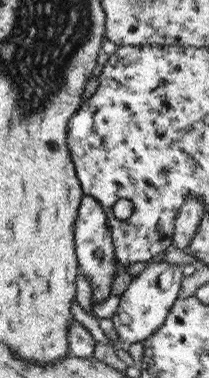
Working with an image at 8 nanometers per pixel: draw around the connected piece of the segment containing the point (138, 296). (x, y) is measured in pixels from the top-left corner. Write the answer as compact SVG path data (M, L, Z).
M163 260L159 263L145 263L142 273L134 276L132 282L126 286L111 318L114 331L124 346L141 343L162 325L174 300L180 294L180 281L183 279L181 269L182 266L171 265Z

